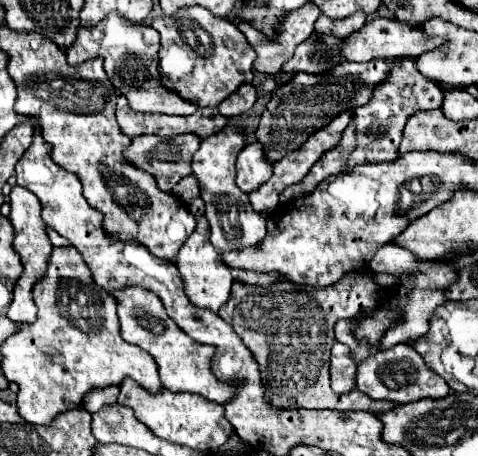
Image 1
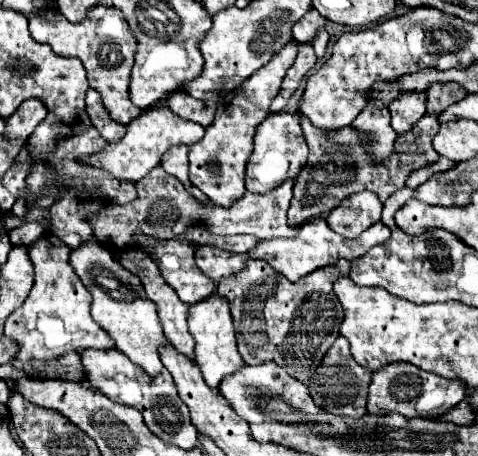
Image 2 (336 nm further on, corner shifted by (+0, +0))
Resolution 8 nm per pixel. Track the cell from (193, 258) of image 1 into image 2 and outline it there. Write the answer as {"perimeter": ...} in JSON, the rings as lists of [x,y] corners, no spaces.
{"perimeter":[[[214,290],[212,296],[192,304],[188,308],[188,326],[196,340],[196,364],[202,370],[206,384],[212,388],[218,388],[218,384],[224,376],[234,374],[244,364],[244,360],[236,348],[236,332],[234,332],[234,324],[232,324],[232,316],[230,316],[228,298],[224,298],[222,294],[218,294]]]}

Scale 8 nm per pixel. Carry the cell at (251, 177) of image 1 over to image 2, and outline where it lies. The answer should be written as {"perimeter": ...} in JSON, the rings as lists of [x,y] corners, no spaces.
{"perimeter":[[[276,112],[256,126],[254,150],[246,164],[246,190],[248,192],[270,192],[288,178],[296,178],[304,160],[308,158],[308,146],[304,142],[296,114]]]}

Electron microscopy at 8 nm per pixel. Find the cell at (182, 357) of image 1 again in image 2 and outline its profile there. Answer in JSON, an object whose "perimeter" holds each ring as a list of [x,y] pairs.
{"perimeter":[[[92,240],[92,244],[82,244],[80,248],[72,250],[70,264],[94,296],[92,318],[114,338],[116,348],[124,352],[146,374],[160,374],[164,370],[160,360],[160,346],[168,346],[170,342],[164,336],[156,304],[148,300],[140,278],[126,270],[122,264],[114,262],[110,250],[104,248],[104,244],[100,244],[98,240]]]}

